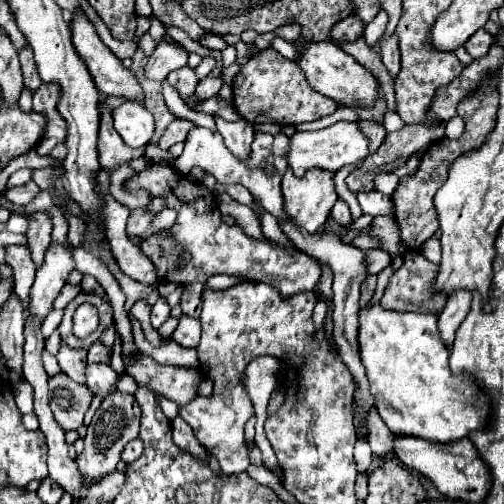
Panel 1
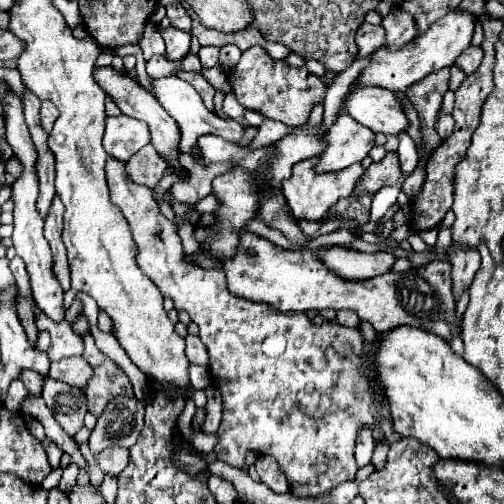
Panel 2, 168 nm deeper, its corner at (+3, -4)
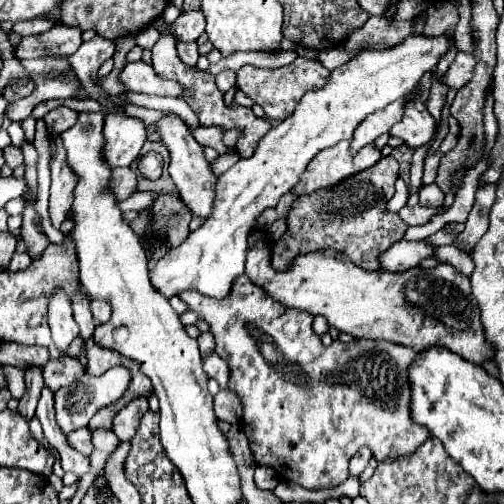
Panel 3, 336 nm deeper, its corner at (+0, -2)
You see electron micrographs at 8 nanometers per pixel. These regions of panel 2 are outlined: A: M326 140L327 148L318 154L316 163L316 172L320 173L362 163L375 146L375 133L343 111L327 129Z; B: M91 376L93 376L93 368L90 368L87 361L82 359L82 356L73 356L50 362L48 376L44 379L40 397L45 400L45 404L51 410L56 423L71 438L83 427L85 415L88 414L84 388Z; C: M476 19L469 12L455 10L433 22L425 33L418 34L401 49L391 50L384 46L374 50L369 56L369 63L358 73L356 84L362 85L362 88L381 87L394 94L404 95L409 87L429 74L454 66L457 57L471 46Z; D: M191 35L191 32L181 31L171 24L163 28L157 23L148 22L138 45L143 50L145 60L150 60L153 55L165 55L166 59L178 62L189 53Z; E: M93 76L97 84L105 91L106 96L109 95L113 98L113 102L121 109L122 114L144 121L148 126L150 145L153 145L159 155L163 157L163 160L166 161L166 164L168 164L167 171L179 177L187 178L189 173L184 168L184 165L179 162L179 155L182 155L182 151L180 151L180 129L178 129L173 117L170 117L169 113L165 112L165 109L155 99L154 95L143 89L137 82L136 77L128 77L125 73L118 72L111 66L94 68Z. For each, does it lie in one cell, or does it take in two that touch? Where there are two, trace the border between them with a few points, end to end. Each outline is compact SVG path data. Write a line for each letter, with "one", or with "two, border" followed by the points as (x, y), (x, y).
A: one
B: two, border (47, 376), (65, 382), (83, 388)
C: one
D: two, border (152, 23), (164, 42), (165, 54)
E: one

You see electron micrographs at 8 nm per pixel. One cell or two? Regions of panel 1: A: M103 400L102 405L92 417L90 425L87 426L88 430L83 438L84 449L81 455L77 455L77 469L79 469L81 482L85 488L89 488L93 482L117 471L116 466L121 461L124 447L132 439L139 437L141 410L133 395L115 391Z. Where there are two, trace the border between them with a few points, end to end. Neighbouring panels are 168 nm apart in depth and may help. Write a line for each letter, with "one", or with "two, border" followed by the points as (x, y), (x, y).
A: one

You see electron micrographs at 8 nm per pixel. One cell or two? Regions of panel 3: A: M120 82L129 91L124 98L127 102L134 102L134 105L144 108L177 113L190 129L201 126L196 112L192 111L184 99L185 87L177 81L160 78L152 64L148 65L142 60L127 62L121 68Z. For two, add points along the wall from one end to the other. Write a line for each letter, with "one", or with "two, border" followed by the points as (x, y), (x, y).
A: two, border (129, 92), (156, 95), (183, 98)

